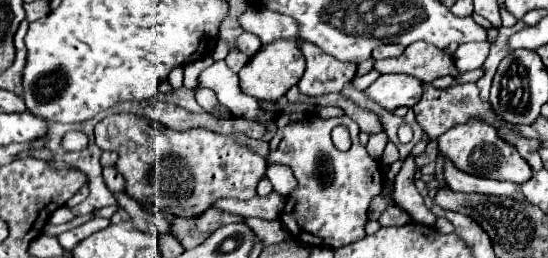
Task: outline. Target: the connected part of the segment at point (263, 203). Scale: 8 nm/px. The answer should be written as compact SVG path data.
M272 190L268 196L254 196L246 202L232 200L232 198L220 198L218 202L214 202L214 208L234 212L234 214L240 214L244 218L258 216L258 218L264 218L264 220L280 218L282 206L284 206L284 198L276 190Z

